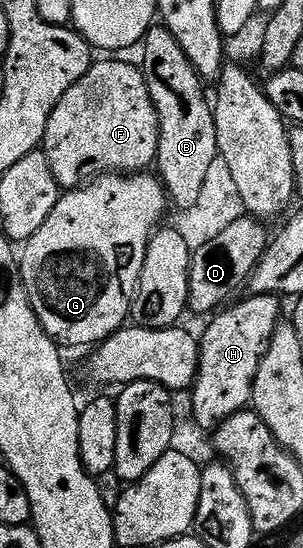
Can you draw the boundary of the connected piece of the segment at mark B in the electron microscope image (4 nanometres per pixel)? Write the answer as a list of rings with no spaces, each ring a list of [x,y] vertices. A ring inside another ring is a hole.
[[[153,26],[143,37],[141,45],[143,51],[143,64],[141,71],[145,78],[145,86],[149,86],[149,98],[153,98],[153,106],[157,110],[159,119],[159,154],[157,157],[158,179],[163,185],[164,192],[167,193],[168,201],[175,204],[179,210],[191,208],[197,198],[200,197],[201,188],[208,176],[209,166],[213,165],[213,160],[220,157],[217,146],[217,126],[215,125],[215,113],[212,101],[203,93],[205,82],[197,74],[193,62],[185,58],[185,50],[177,46],[177,38],[169,34],[169,30],[162,26]]]

